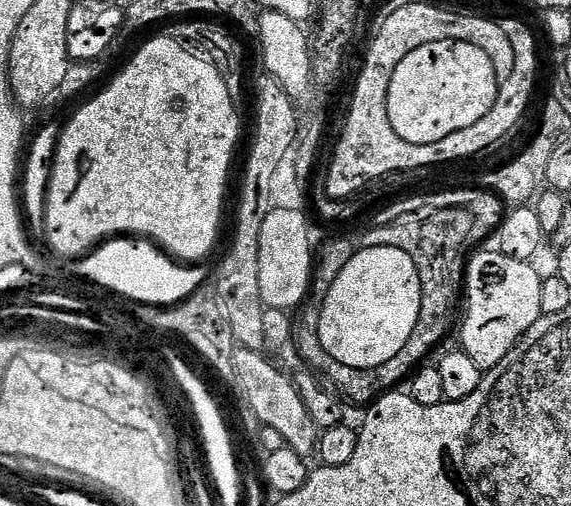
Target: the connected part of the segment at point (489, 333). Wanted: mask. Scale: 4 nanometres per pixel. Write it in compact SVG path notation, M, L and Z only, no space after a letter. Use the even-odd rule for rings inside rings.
M499 251L481 252L474 252L468 258L467 272L463 277L463 293L464 296L465 293L469 296L469 302L463 305L465 322L461 325L460 348L467 355L471 355L471 359L475 359L475 363L482 371L488 371L494 369L519 344L525 332L540 319L539 291L543 277L542 274L539 275L532 269L534 266L530 262L511 259Z

